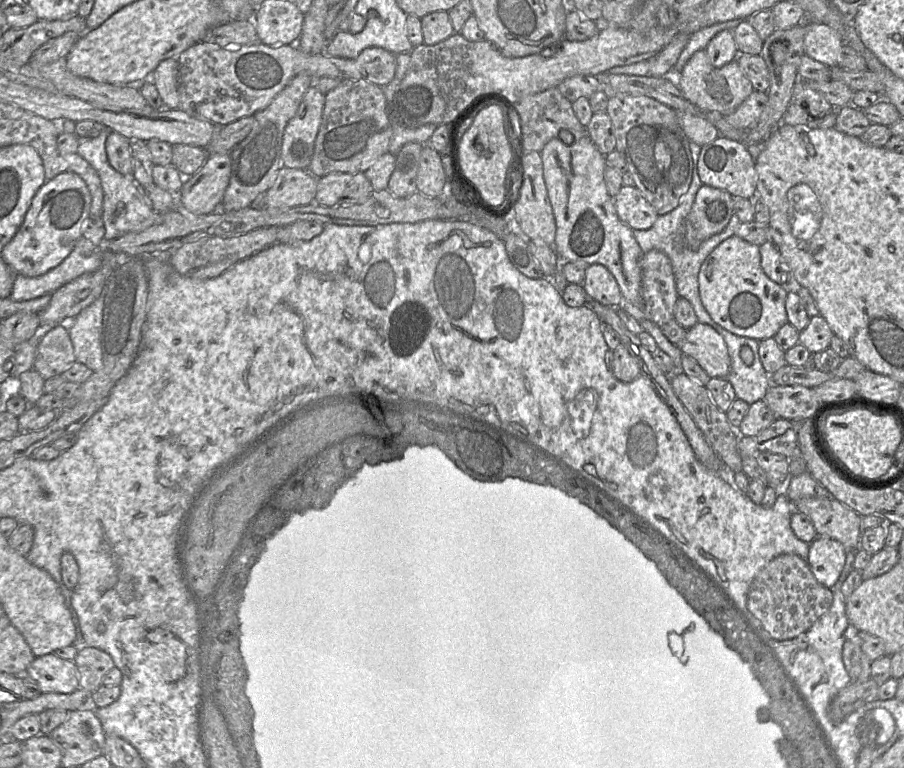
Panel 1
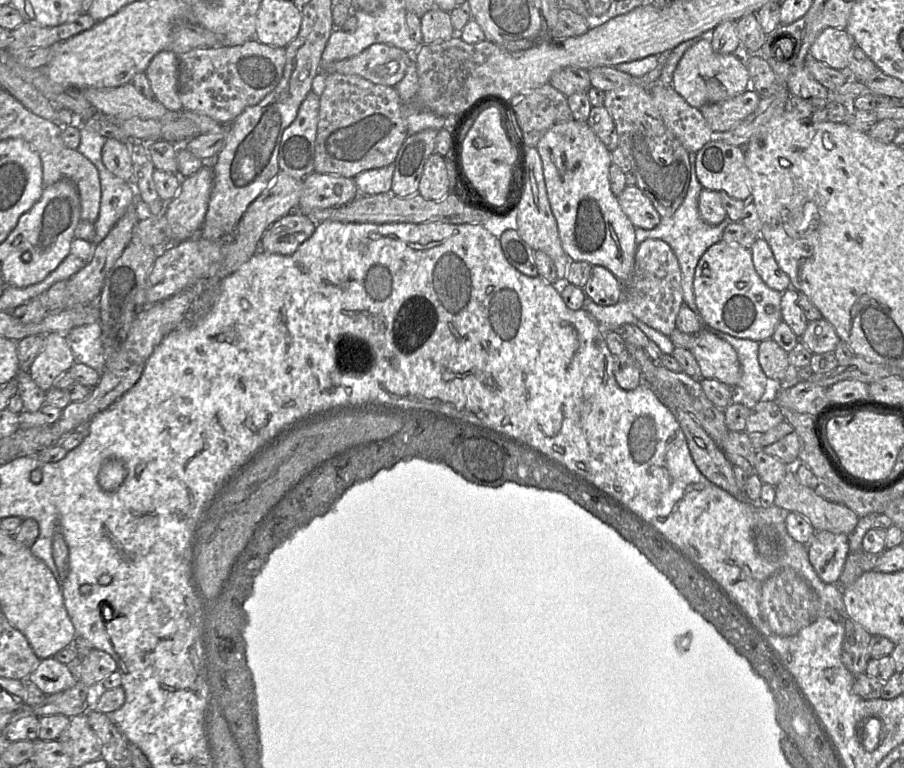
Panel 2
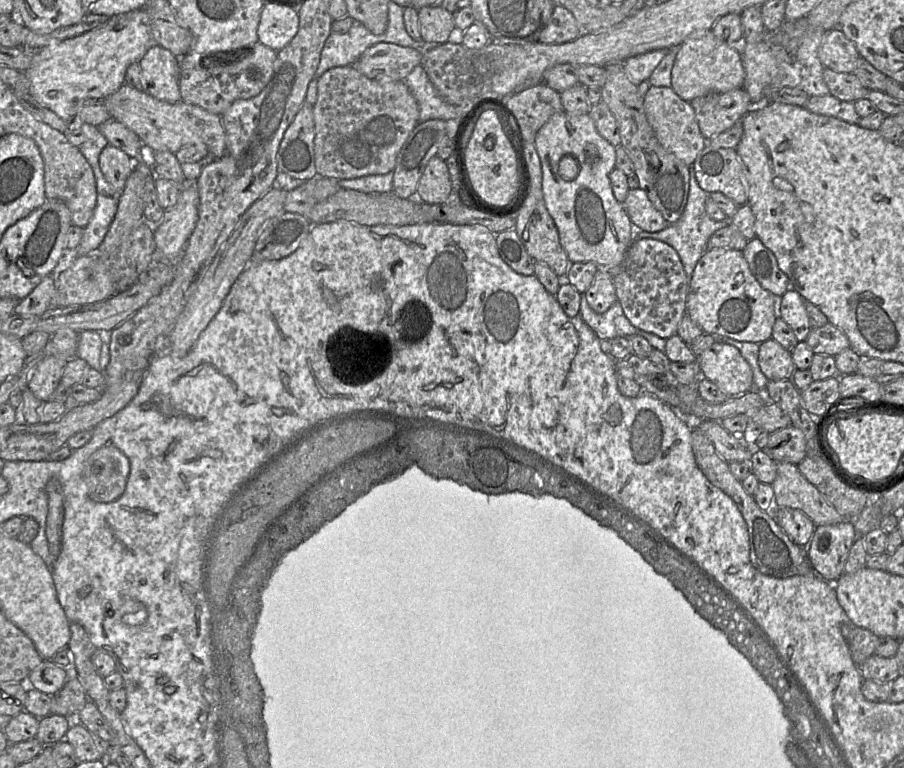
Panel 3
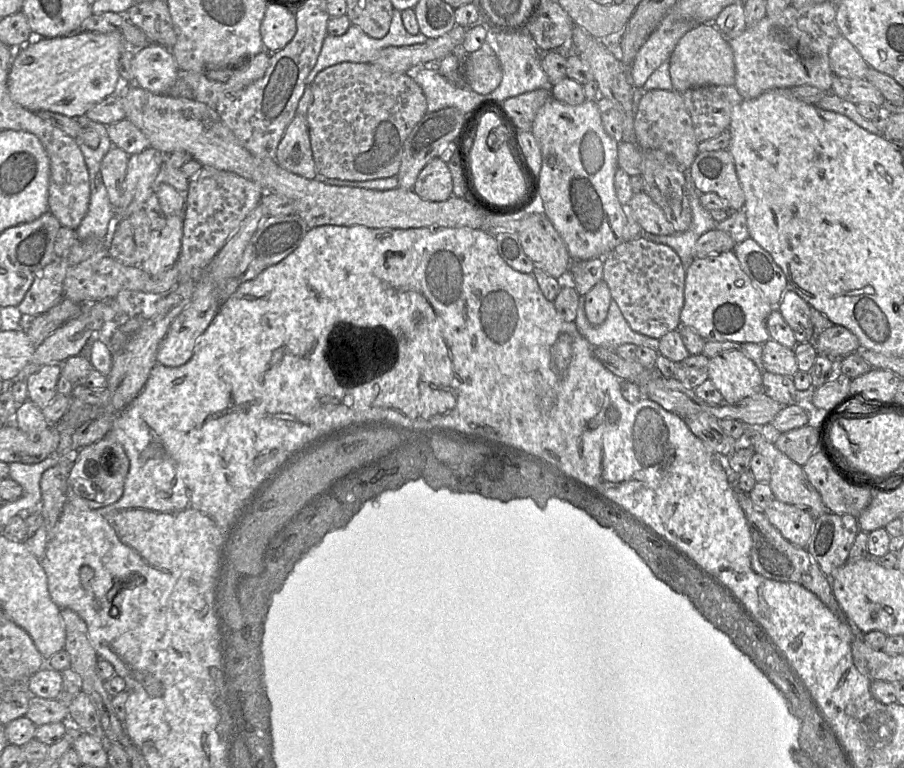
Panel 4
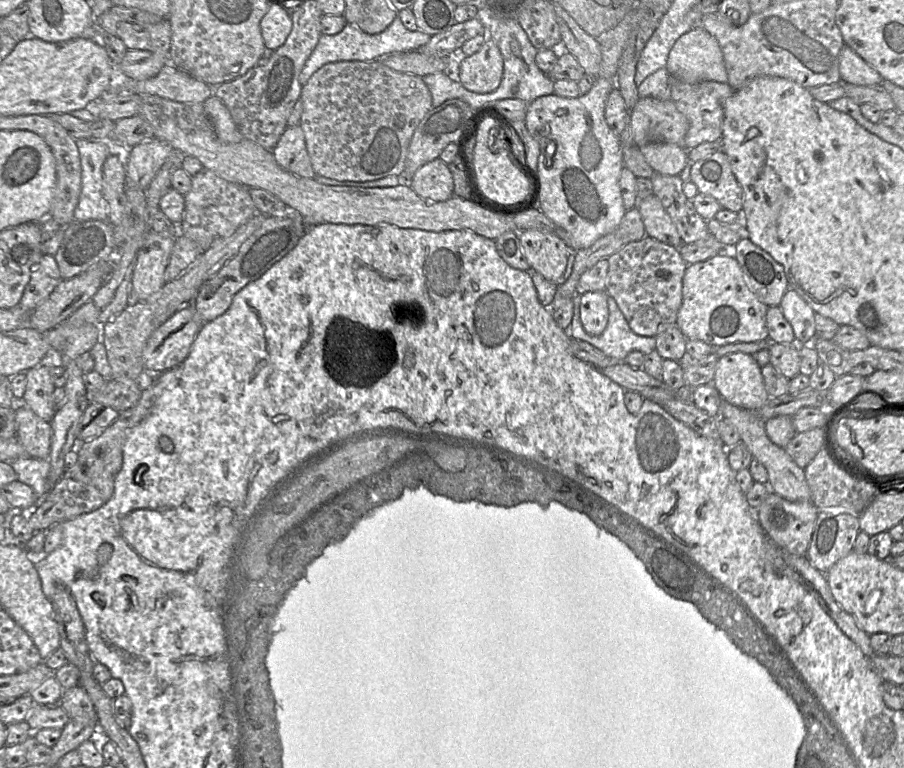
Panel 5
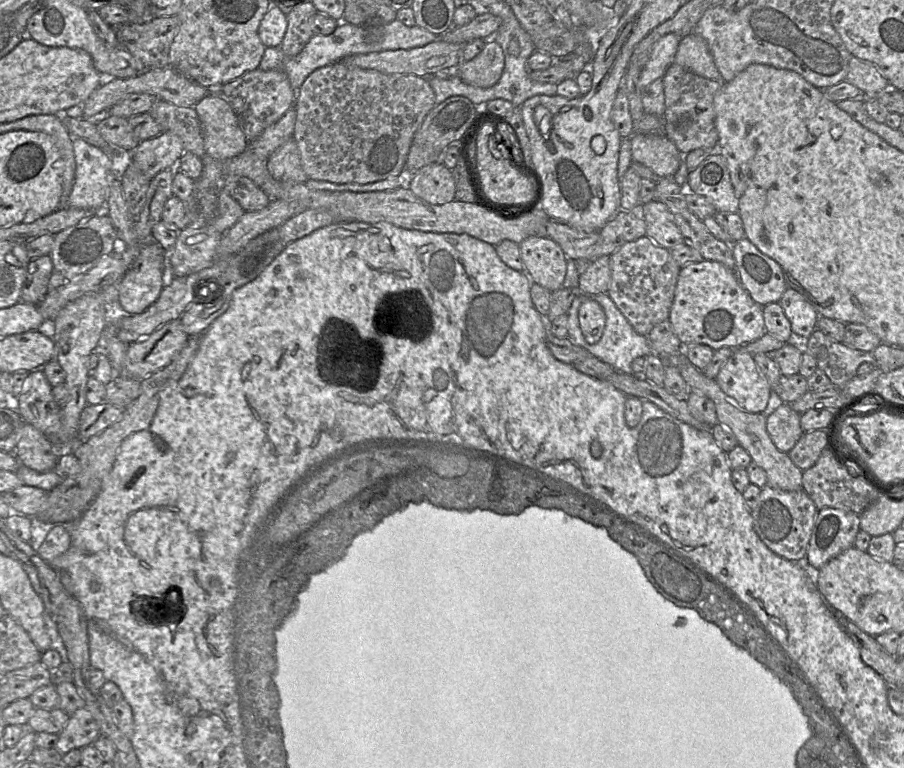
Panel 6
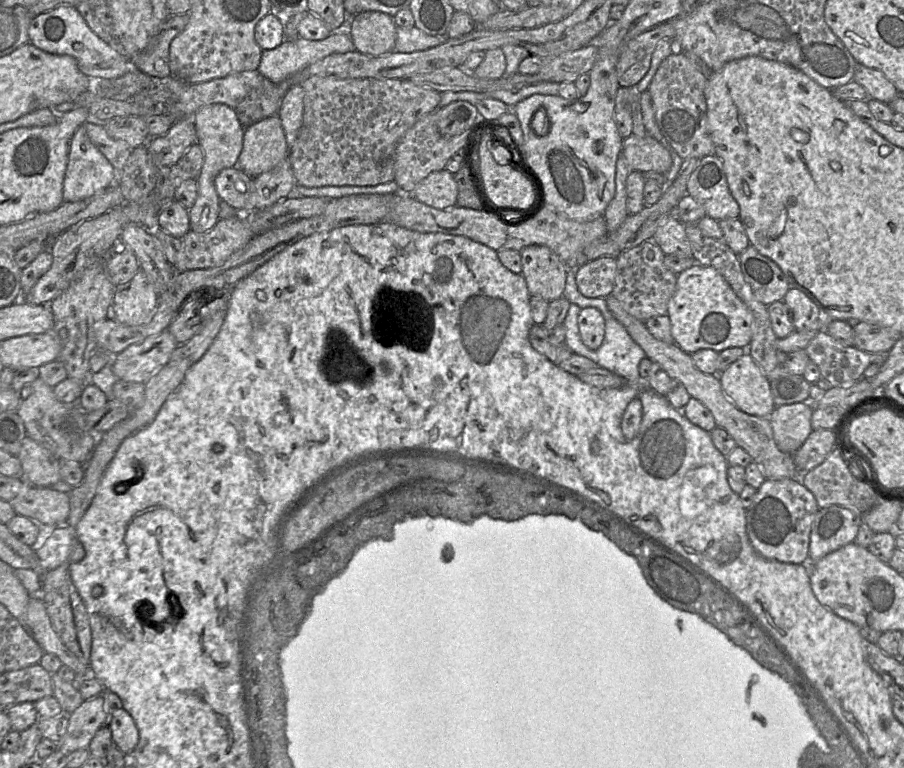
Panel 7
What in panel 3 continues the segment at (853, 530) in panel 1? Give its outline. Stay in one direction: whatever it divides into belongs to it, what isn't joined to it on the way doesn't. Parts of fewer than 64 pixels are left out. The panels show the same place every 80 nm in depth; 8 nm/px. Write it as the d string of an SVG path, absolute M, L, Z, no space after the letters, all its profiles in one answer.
M777 463L777 475L771 484L774 505L802 511L816 526L832 525L844 521L842 516L792 463Z

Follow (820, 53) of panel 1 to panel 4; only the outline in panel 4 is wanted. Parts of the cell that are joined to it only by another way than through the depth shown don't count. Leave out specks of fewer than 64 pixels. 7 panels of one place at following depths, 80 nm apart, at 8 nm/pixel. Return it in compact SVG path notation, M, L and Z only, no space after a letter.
M842 34L834 41L830 52L834 75L846 78L865 78L869 65L853 44Z

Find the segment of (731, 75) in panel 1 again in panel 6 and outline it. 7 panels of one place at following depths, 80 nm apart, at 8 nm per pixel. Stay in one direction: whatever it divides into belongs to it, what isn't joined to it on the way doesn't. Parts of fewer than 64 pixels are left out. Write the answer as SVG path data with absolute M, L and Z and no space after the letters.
M695 32L681 39L674 62L699 76L722 83L722 76L706 40Z

